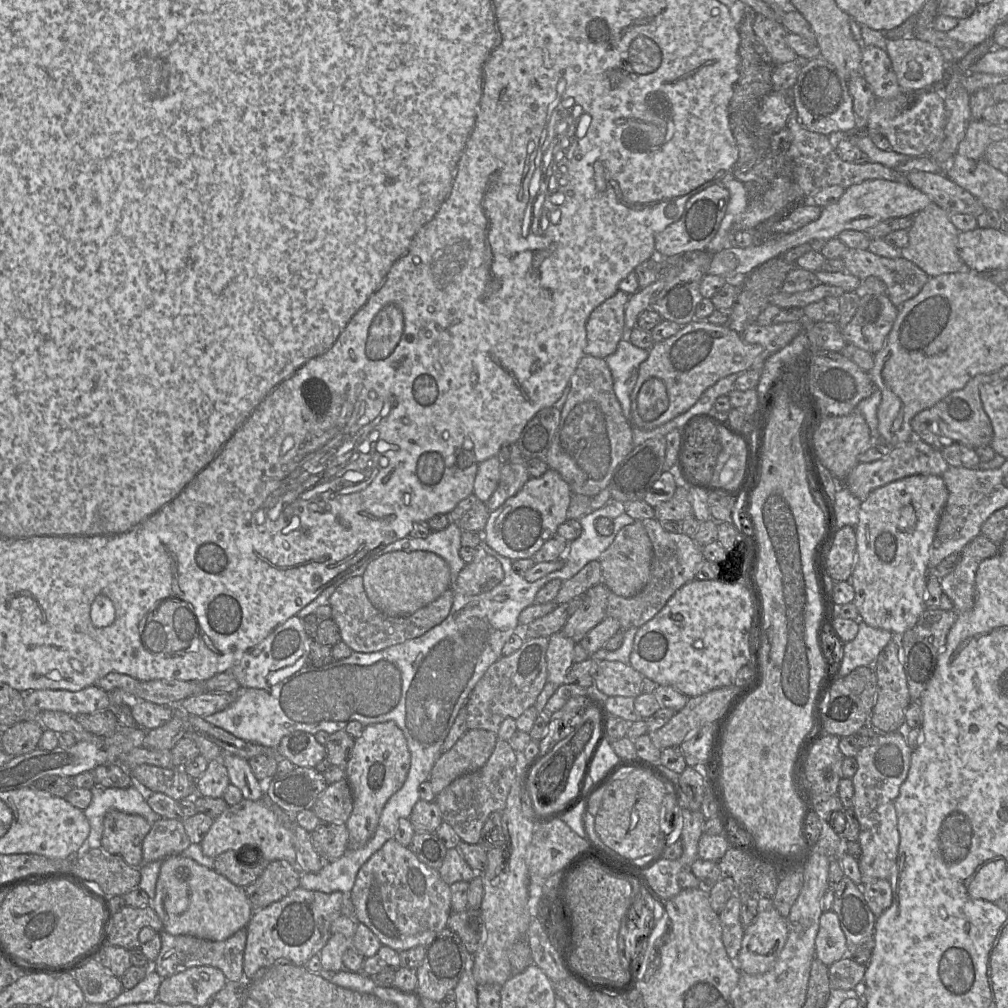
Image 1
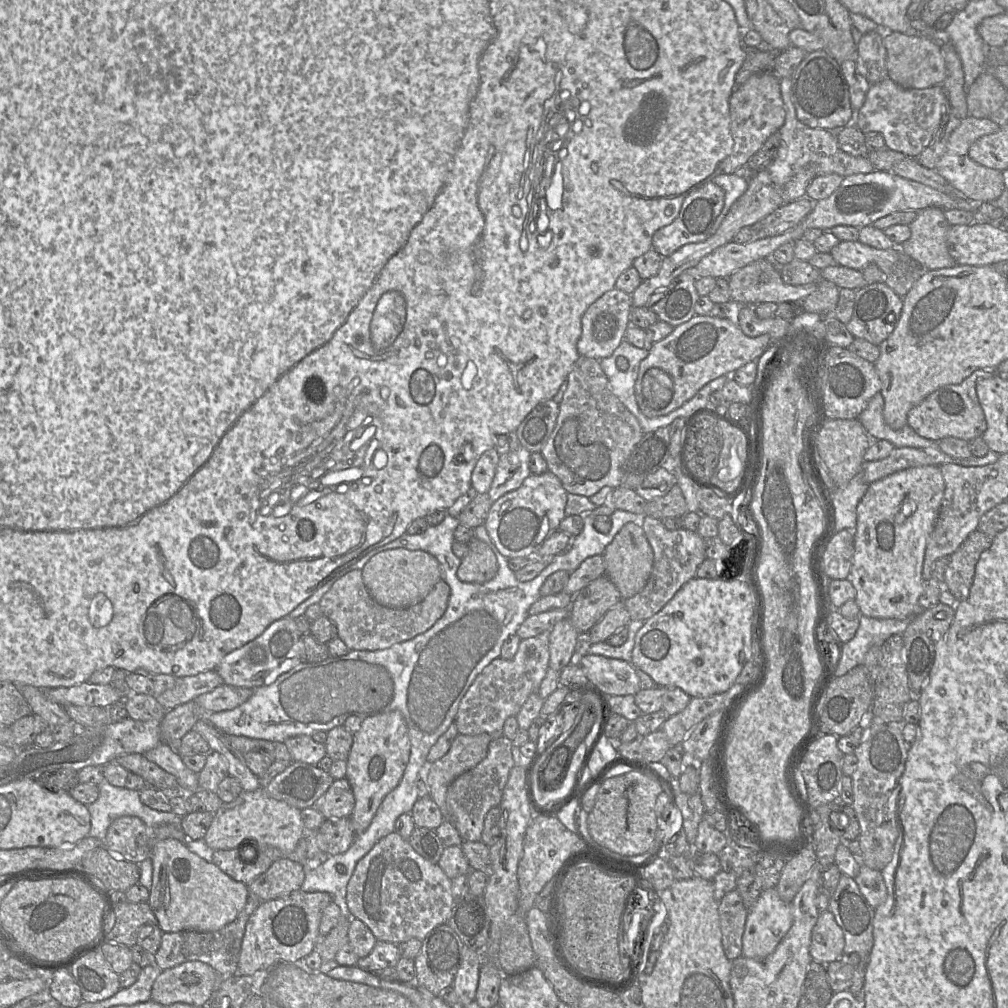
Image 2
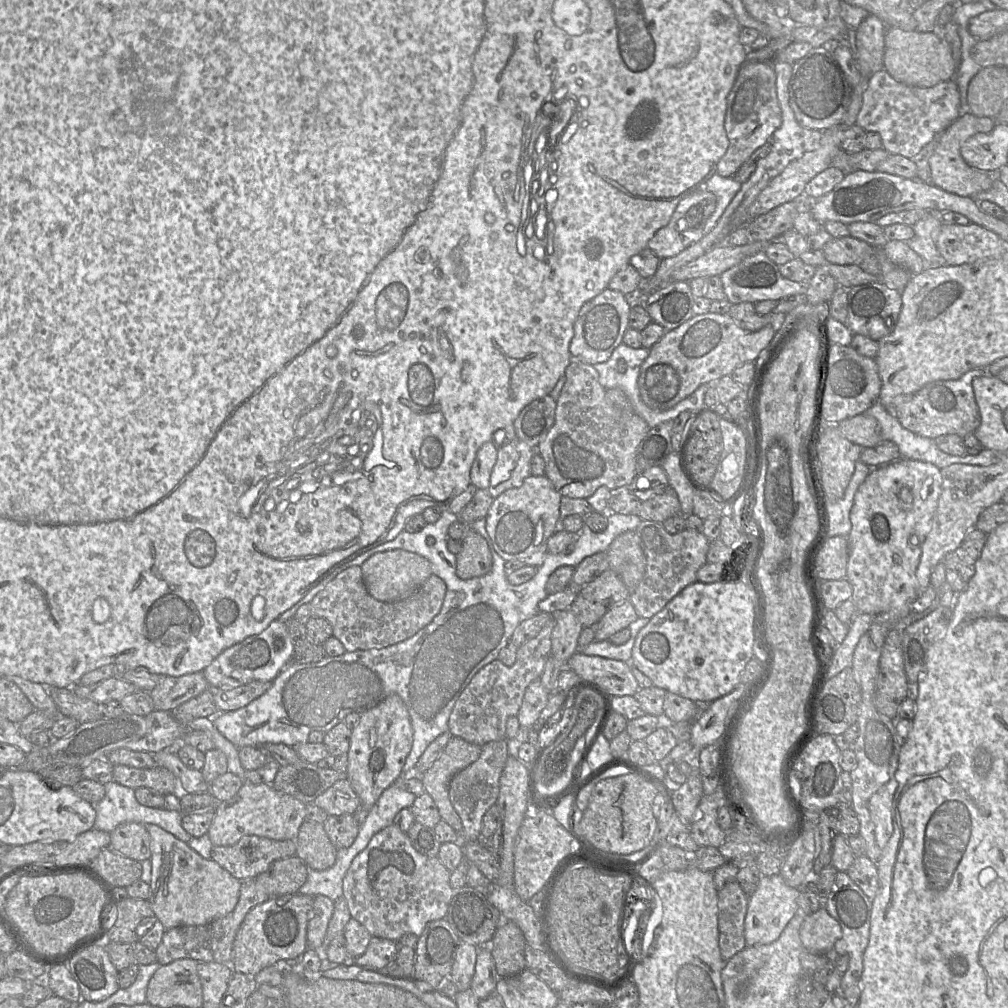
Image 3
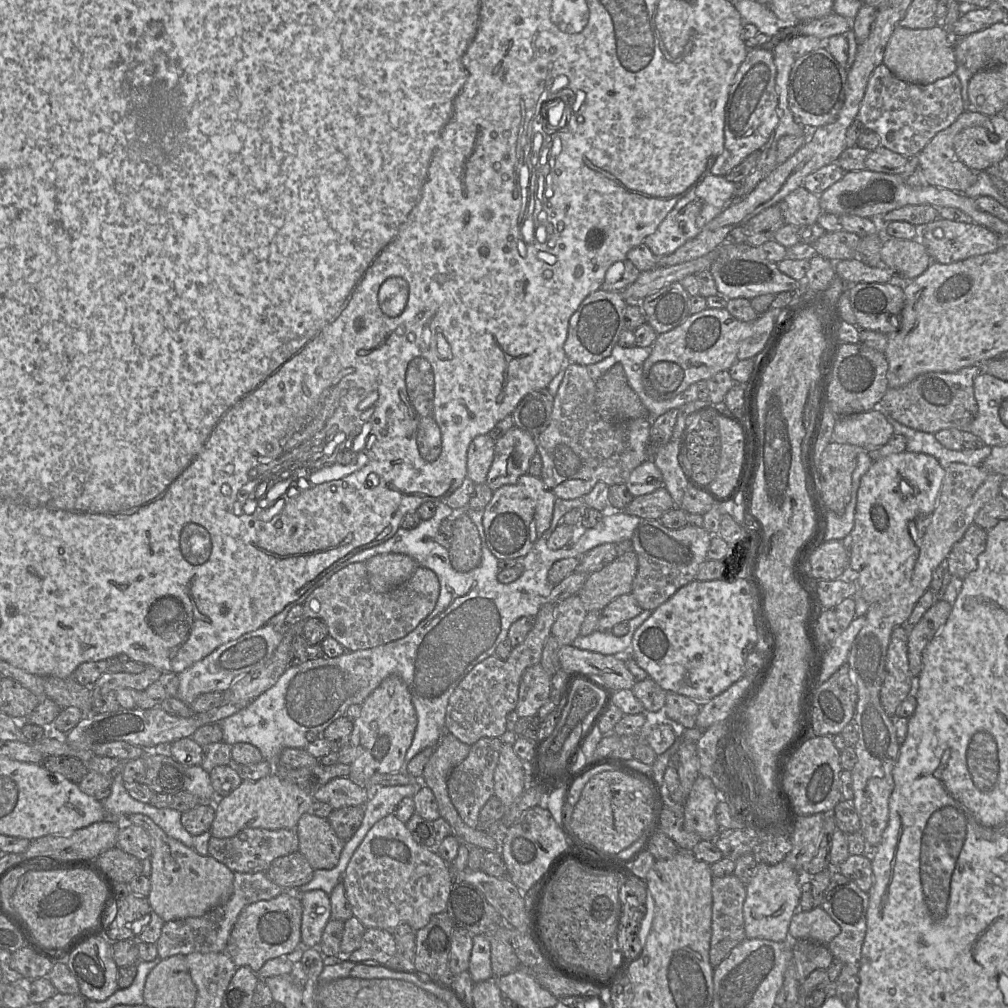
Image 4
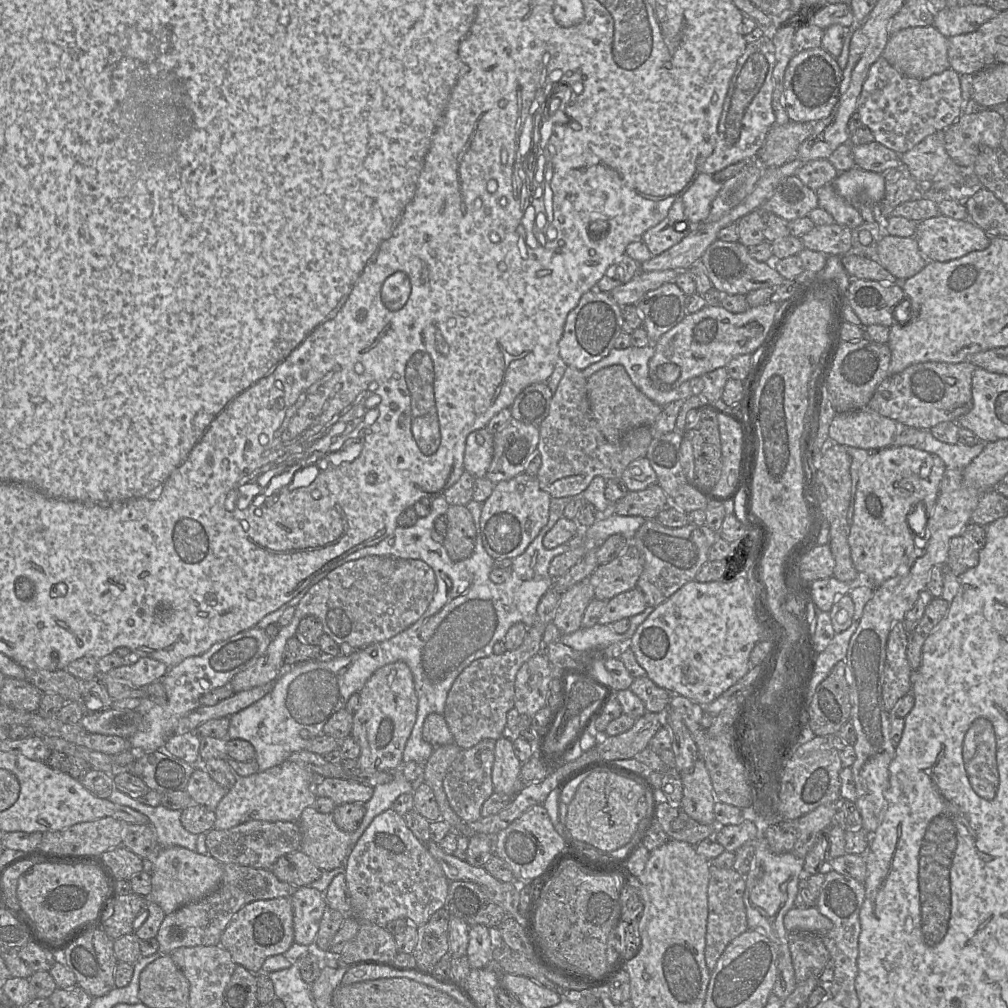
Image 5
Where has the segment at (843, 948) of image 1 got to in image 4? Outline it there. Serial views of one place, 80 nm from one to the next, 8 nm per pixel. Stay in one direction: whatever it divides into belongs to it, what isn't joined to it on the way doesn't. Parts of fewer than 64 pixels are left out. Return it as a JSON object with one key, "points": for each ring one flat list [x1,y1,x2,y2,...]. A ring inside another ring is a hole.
{"points":[[821,908,796,912,789,925,791,941,813,940,827,945,840,933,840,926]]}

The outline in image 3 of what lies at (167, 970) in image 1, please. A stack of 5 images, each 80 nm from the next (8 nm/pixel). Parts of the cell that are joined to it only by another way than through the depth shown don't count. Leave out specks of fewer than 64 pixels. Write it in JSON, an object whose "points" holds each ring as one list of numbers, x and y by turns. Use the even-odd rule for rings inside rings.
{"points":[[240,880,239,900,234,910,228,915,201,926,178,926,165,930,161,943,155,950,156,961,166,965,174,960,190,958,198,962,216,962,232,966,233,943,247,913,256,905,268,899,270,895,260,889,255,880]]}

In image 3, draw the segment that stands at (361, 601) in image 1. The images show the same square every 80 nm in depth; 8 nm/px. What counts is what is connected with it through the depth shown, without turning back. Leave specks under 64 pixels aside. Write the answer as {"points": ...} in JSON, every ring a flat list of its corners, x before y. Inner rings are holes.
{"points":[[351,566,342,570,332,580,328,581,326,586,315,595,309,604,311,606,312,617,326,619,332,626,333,636,341,641,346,651,381,649,402,642,427,626,440,612,446,595,446,589,447,587,443,579,432,574,409,597,396,602,382,602,368,593,363,580,361,566]]}

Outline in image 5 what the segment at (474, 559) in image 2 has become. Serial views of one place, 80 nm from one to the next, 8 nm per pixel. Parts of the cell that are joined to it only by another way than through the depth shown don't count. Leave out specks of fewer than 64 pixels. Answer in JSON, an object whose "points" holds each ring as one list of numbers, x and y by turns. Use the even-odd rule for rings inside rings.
{"points":[[450,505,445,515,448,524,443,546,453,561,468,558,473,553,476,539,471,512,465,505]]}

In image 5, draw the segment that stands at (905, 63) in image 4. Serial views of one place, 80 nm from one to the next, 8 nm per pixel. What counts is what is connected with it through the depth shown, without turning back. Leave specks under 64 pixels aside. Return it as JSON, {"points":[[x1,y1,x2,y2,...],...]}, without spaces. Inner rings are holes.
{"points":[[909,27,890,35,882,56,900,74,919,80,928,79,950,69,947,39,935,27]]}

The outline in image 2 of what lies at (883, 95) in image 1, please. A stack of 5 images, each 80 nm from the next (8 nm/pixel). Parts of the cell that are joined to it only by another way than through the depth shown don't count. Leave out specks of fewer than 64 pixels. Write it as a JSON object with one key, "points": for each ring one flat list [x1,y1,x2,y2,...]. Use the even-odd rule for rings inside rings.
{"points":[[872,31,861,35,857,44,856,66,870,85,889,78,886,68,886,49,879,32]]}

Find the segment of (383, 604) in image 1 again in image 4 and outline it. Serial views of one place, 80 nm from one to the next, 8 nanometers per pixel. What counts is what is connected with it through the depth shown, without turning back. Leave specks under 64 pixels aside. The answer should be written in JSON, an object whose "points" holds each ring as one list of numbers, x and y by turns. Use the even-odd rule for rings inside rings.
{"points":[[400,553,378,554,366,562,369,582,377,593,386,593,405,582,419,564]]}

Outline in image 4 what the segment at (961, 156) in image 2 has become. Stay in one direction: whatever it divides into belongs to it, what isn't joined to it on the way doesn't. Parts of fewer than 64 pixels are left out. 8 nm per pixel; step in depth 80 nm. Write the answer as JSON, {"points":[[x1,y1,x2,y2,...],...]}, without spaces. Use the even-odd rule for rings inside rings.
{"points":[[964,112,952,125,937,133,917,154,919,165,929,185,946,188,955,192,964,192,976,183,979,171,974,171,962,163,954,150,955,137,962,130,970,127,984,127,987,129,988,134,994,132,990,117,976,112]]}

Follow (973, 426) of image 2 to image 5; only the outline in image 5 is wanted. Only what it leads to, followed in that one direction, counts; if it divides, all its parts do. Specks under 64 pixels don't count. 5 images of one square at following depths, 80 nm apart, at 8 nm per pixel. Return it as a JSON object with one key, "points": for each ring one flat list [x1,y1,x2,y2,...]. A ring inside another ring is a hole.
{"points":[[969,361,913,364,900,373,888,375,876,388,867,409,921,430,930,430,945,421,956,422,973,407,972,375,976,368]]}

